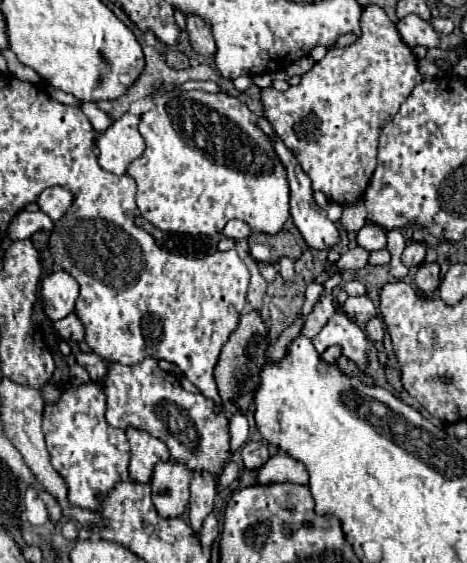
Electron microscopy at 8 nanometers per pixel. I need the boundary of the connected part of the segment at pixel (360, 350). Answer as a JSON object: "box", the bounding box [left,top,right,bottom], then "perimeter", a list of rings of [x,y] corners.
{"box":[313,312,369,372],"perimeter":[[[335,312],[321,332],[313,338],[313,346],[323,354],[329,346],[341,346],[341,352],[347,360],[355,362],[359,372],[367,372],[369,366],[369,338],[347,314]]]}

